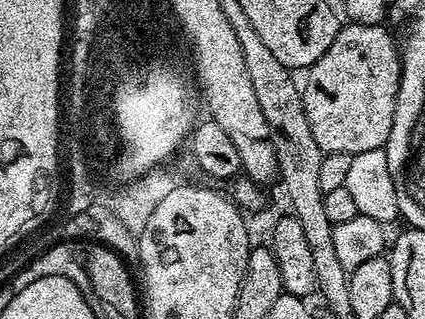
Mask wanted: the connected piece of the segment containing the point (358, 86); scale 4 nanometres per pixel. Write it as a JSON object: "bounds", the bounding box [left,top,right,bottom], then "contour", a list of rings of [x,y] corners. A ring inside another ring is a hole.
{"bounds":[301,23,401,155],"contour":[[[347,23],[340,28],[339,34],[333,39],[333,43],[329,43],[329,51],[325,51],[325,55],[321,55],[321,59],[317,59],[317,63],[313,63],[310,69],[306,70],[304,80],[301,85],[303,94],[303,106],[305,107],[305,115],[309,119],[309,127],[313,131],[313,139],[317,139],[317,147],[321,147],[324,154],[328,153],[350,153],[352,155],[361,151],[373,151],[374,149],[384,148],[389,139],[389,131],[393,127],[393,111],[395,110],[395,100],[397,99],[397,91],[399,90],[399,70],[401,68],[401,45],[395,37],[386,29],[386,24],[365,26],[354,23]]]}

